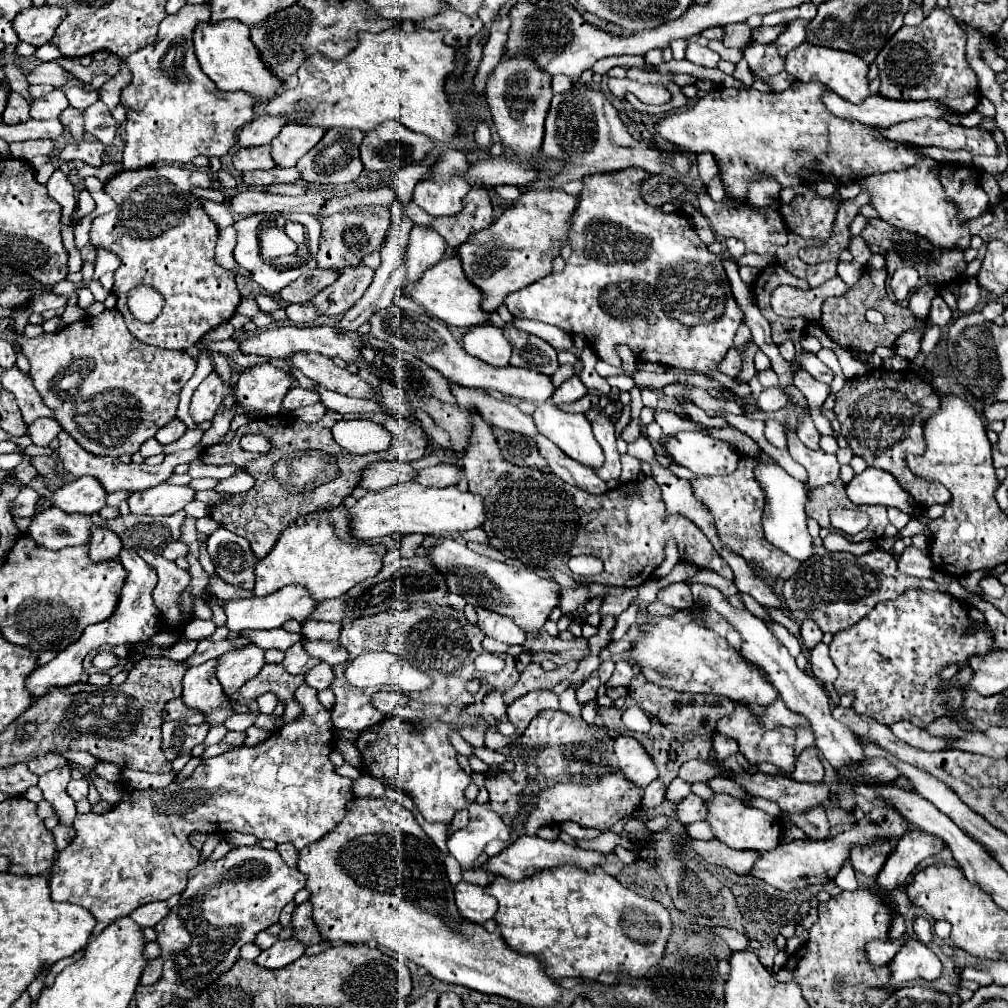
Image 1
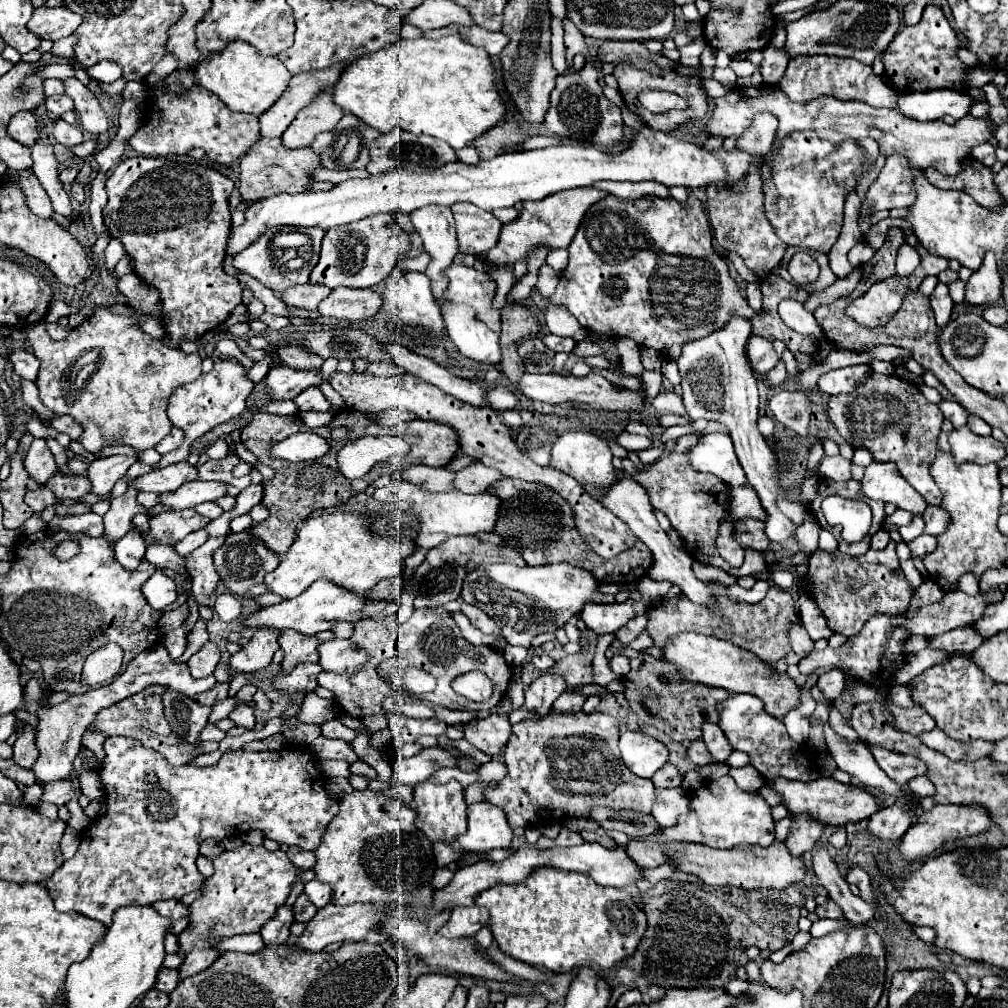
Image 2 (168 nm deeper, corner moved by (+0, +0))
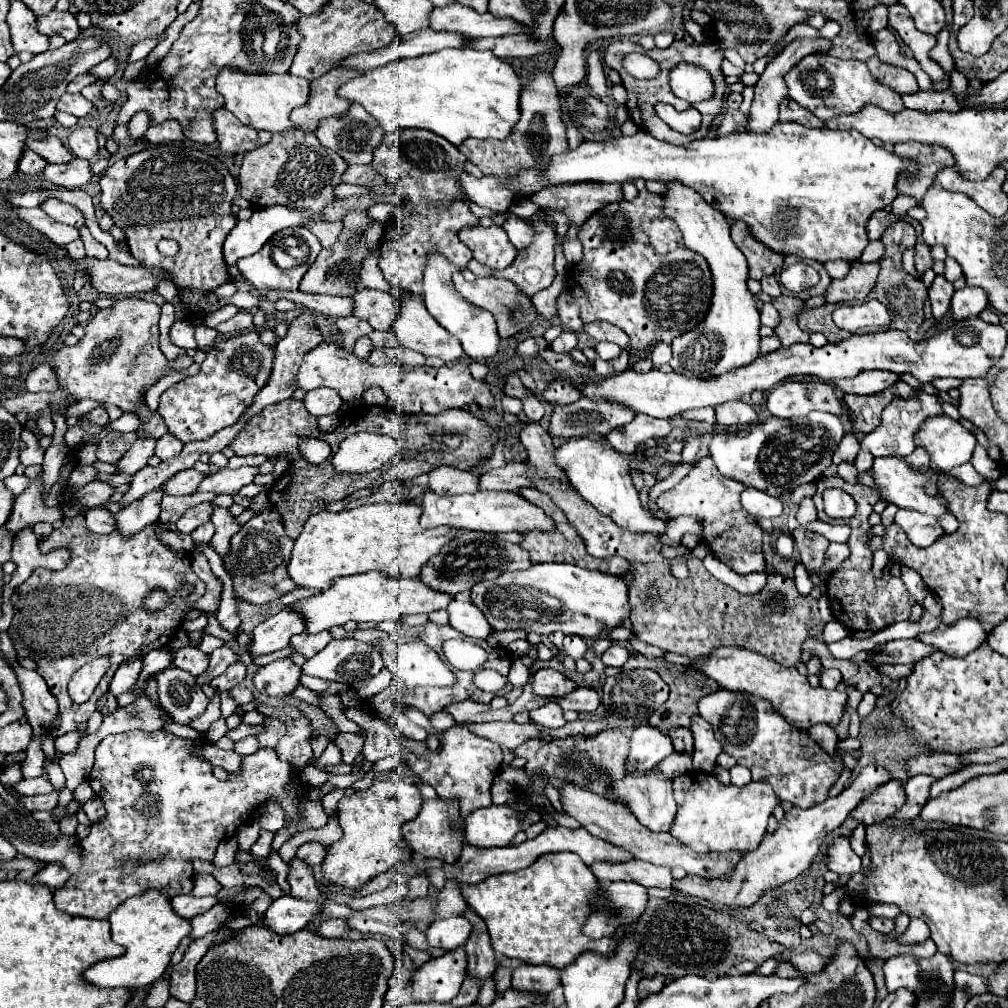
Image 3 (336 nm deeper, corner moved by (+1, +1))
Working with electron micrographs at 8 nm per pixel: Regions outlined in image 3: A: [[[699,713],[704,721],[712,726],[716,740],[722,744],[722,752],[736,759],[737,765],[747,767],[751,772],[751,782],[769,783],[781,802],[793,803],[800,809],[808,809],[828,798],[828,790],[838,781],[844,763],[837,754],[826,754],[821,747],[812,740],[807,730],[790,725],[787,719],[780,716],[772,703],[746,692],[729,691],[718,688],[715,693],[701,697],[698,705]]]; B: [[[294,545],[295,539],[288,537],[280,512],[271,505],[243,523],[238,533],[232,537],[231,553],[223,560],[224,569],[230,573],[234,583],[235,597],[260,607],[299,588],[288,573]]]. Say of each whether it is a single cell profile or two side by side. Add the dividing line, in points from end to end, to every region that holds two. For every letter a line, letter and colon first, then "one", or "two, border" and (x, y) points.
A: one
B: one

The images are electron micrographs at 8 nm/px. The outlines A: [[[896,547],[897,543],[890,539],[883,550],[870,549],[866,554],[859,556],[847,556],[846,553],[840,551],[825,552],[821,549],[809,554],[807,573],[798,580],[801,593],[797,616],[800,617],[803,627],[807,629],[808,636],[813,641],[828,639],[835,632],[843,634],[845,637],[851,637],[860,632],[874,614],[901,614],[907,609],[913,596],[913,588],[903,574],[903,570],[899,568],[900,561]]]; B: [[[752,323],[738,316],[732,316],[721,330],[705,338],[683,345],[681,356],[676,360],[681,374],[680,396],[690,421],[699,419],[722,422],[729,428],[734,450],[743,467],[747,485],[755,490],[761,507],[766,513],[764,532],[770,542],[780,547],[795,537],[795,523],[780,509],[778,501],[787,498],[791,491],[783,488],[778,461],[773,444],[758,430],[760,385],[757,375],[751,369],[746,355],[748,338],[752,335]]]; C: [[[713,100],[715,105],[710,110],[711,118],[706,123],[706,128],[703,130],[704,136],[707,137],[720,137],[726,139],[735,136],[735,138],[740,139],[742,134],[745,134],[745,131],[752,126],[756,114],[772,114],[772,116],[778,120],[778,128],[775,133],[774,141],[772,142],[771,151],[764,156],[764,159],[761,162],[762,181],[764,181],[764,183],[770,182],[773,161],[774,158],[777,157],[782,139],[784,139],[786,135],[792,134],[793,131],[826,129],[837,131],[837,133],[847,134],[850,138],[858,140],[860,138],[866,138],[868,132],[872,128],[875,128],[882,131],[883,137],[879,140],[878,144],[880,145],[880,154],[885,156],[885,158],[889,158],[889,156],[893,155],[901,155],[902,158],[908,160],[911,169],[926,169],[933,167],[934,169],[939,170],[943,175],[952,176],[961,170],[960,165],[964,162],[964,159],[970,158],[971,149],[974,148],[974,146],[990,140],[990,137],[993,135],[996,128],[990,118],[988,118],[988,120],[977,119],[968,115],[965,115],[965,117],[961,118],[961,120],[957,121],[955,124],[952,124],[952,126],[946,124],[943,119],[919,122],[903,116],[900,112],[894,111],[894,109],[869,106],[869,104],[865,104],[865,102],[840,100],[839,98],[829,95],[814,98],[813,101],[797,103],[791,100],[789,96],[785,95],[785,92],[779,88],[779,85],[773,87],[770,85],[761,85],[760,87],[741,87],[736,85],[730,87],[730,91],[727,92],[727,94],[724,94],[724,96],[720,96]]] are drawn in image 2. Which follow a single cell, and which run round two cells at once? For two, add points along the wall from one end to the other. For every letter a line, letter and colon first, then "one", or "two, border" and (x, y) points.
A: two, border (801, 592), (803, 591), (814, 603), (822, 613), (827, 625), (834, 632)
B: one
C: one

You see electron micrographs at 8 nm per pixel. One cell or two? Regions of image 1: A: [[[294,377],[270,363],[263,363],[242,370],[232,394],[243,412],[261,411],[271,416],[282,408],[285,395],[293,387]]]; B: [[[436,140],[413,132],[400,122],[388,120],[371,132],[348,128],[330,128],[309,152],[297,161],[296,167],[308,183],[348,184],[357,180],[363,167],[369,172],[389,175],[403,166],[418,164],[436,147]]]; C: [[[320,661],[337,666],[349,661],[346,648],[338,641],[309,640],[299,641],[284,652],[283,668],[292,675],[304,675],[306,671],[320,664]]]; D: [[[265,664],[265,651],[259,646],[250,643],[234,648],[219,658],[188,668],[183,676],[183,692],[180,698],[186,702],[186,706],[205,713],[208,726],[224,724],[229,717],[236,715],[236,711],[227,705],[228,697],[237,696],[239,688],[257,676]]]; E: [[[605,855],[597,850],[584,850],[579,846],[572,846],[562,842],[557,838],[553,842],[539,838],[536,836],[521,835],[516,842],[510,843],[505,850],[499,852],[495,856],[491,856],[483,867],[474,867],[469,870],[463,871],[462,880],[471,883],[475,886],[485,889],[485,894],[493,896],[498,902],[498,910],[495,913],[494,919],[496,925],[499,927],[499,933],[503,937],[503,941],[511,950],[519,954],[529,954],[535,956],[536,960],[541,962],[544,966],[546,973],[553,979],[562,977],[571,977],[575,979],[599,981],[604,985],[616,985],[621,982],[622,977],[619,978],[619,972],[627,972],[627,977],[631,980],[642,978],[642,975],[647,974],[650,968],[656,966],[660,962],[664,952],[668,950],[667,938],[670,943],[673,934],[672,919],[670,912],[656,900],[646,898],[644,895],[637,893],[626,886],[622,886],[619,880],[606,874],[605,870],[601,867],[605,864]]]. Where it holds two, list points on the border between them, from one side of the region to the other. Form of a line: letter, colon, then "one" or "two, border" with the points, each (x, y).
A: one
B: two, border (366, 133), (359, 147), (359, 156), (363, 166)
C: two, border (304, 641), (304, 649), (319, 661)
D: two, border (216, 659), (215, 675), (222, 691), (228, 696)
E: two, border (600, 867), (587, 871), (574, 865), (563, 865), (518, 881), (497, 876), (485, 888)

